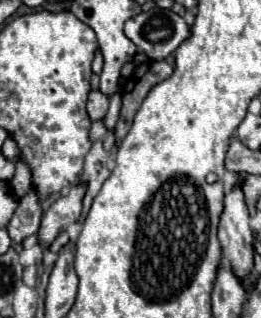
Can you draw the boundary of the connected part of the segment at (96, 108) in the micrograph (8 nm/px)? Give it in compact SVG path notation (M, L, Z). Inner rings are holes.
M91 91L89 93L89 101L87 101L87 113L93 121L103 121L107 115L107 107L109 107L109 99L99 93L99 91Z

